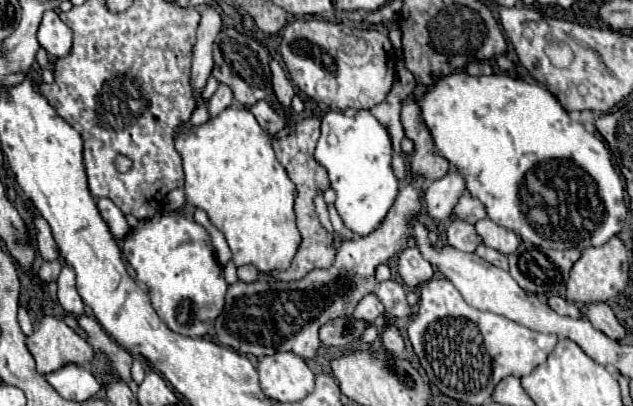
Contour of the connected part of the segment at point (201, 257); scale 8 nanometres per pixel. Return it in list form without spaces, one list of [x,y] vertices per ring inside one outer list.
[[[158,212],[148,220],[140,220],[124,238],[122,252],[130,266],[136,270],[136,280],[148,290],[152,308],[156,314],[166,322],[166,326],[178,334],[184,336],[204,336],[212,326],[216,316],[224,308],[224,294],[228,290],[228,284],[224,280],[222,266],[216,260],[216,252],[210,242],[208,230],[198,224],[196,220],[190,220],[182,212]]]

